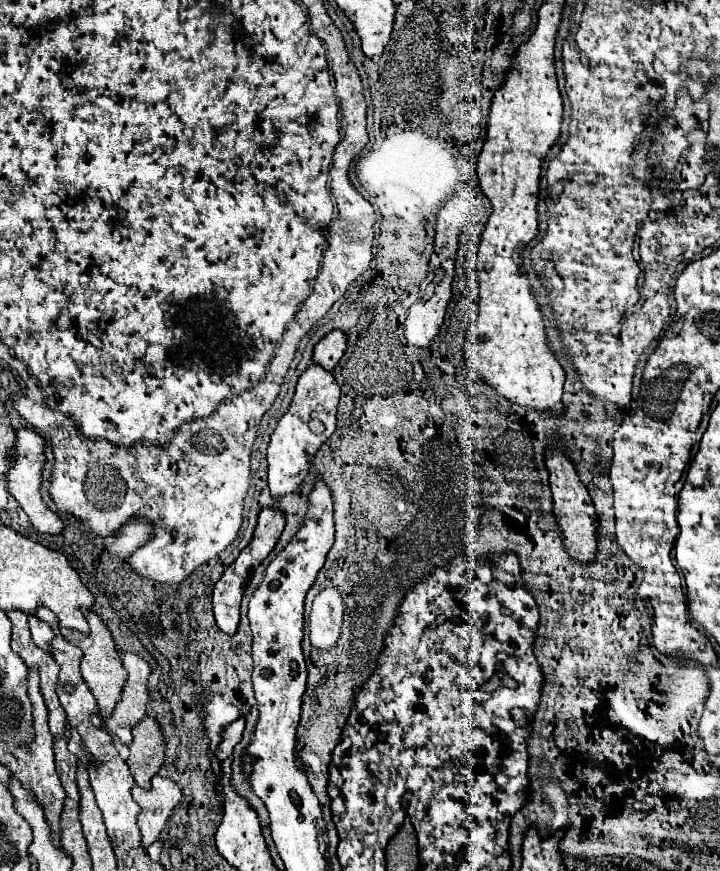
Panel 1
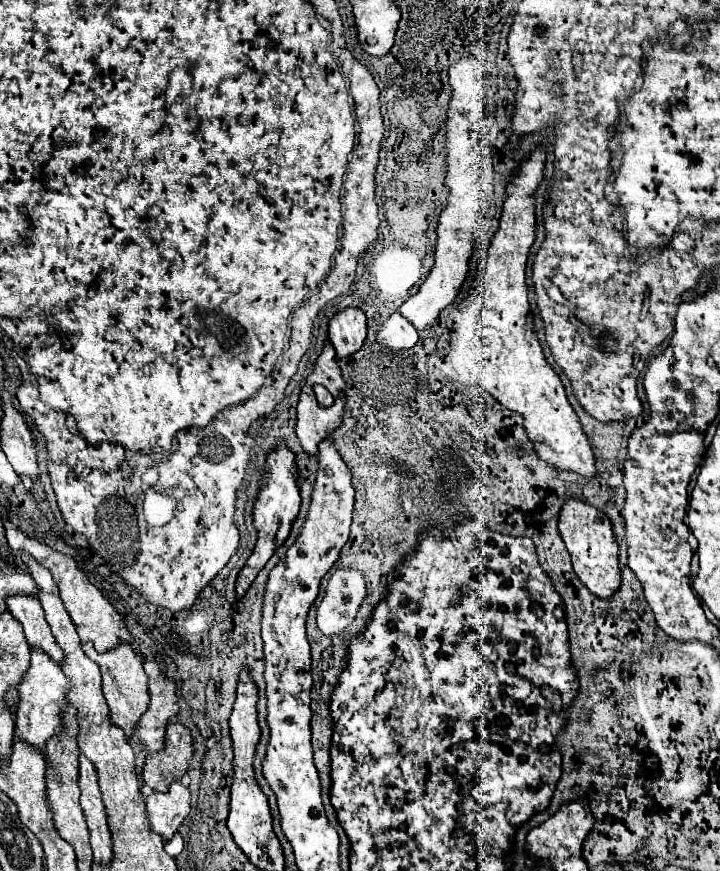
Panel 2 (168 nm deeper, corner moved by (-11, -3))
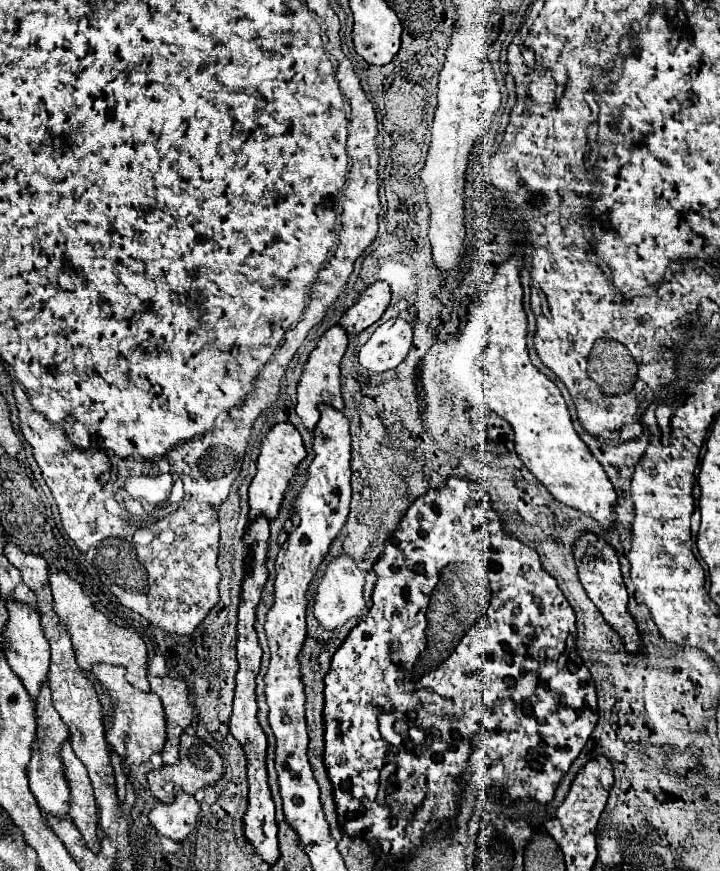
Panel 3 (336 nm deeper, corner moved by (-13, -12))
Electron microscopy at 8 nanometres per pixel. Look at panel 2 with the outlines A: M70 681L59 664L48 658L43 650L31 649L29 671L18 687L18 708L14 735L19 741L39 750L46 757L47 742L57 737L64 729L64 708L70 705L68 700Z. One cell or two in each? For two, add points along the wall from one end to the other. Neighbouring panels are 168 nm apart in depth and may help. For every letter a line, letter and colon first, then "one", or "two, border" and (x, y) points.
A: one

